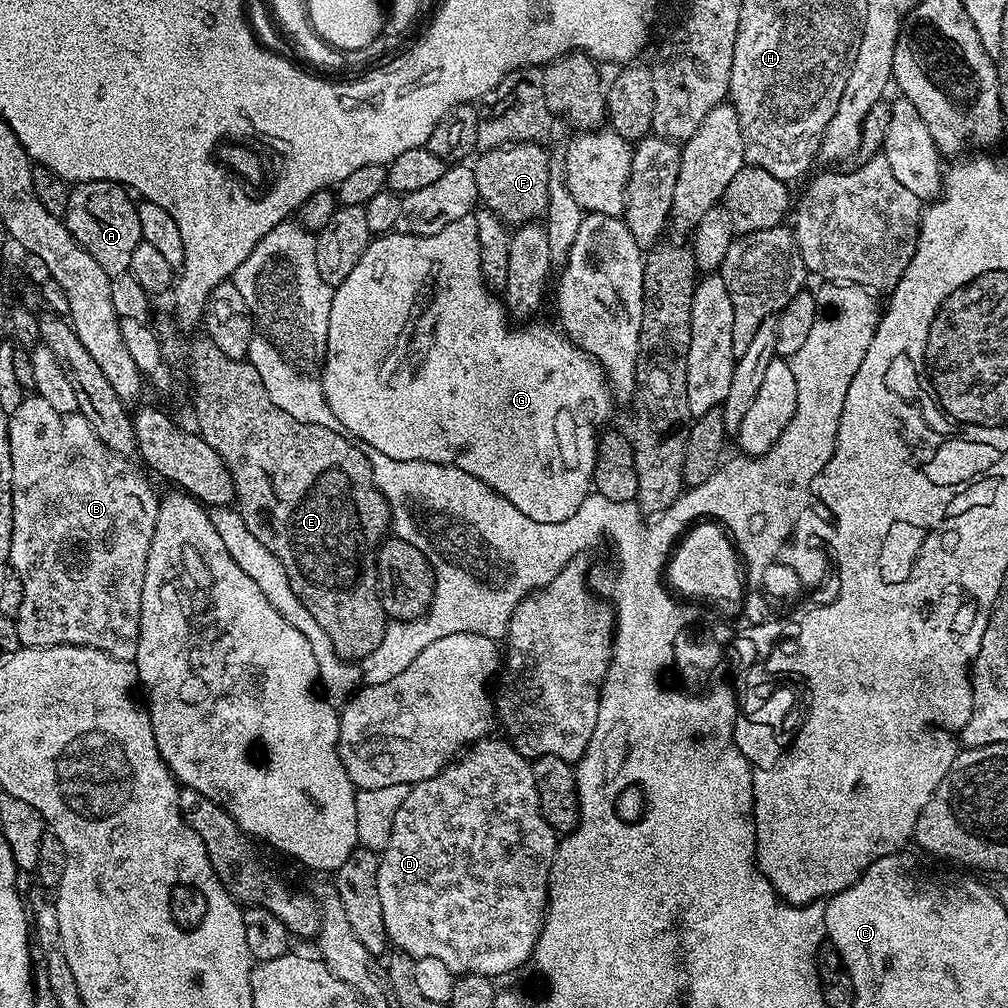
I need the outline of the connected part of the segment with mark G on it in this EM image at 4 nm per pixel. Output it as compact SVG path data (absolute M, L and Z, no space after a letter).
M475 215L458 218L458 222L450 222L450 226L429 236L407 236L395 230L377 235L362 258L358 258L358 266L350 270L346 282L335 285L332 294L326 363L320 378L324 397L330 410L334 410L339 427L371 451L381 452L386 454L386 458L395 460L455 464L457 468L466 470L466 474L474 474L474 478L493 488L502 498L506 498L506 502L518 506L526 518L534 518L534 522L566 522L593 491L598 433L612 416L614 397L602 366L589 352L583 352L573 344L559 327L536 323L513 326L506 315L503 299L485 284L484 272L480 269Z

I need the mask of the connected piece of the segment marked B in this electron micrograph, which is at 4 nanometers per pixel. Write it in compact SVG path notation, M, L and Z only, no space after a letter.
M35 394L25 395L22 406L11 412L8 418L8 441L12 463L12 537L8 564L11 571L22 578L22 606L14 617L18 638L26 648L49 648L63 644L77 644L94 650L102 650L119 660L135 661L138 654L138 634L142 618L142 582L146 582L146 558L150 558L150 542L154 542L154 530L158 522L161 497L156 496L152 484L135 468L129 457L118 454L94 434L90 422L79 412L58 414L50 402Z

